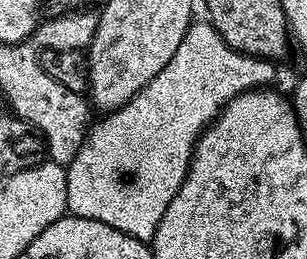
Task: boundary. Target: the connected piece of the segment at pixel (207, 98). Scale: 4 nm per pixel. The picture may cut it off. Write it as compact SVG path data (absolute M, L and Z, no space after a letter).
M208 20L194 21L183 36L183 44L175 48L171 64L155 76L135 97L115 111L106 113L88 129L80 150L66 167L65 205L72 217L99 220L141 241L152 241L159 221L182 186L189 171L197 141L208 125L232 98L254 88L265 88L277 78L272 61L241 54L219 36Z

